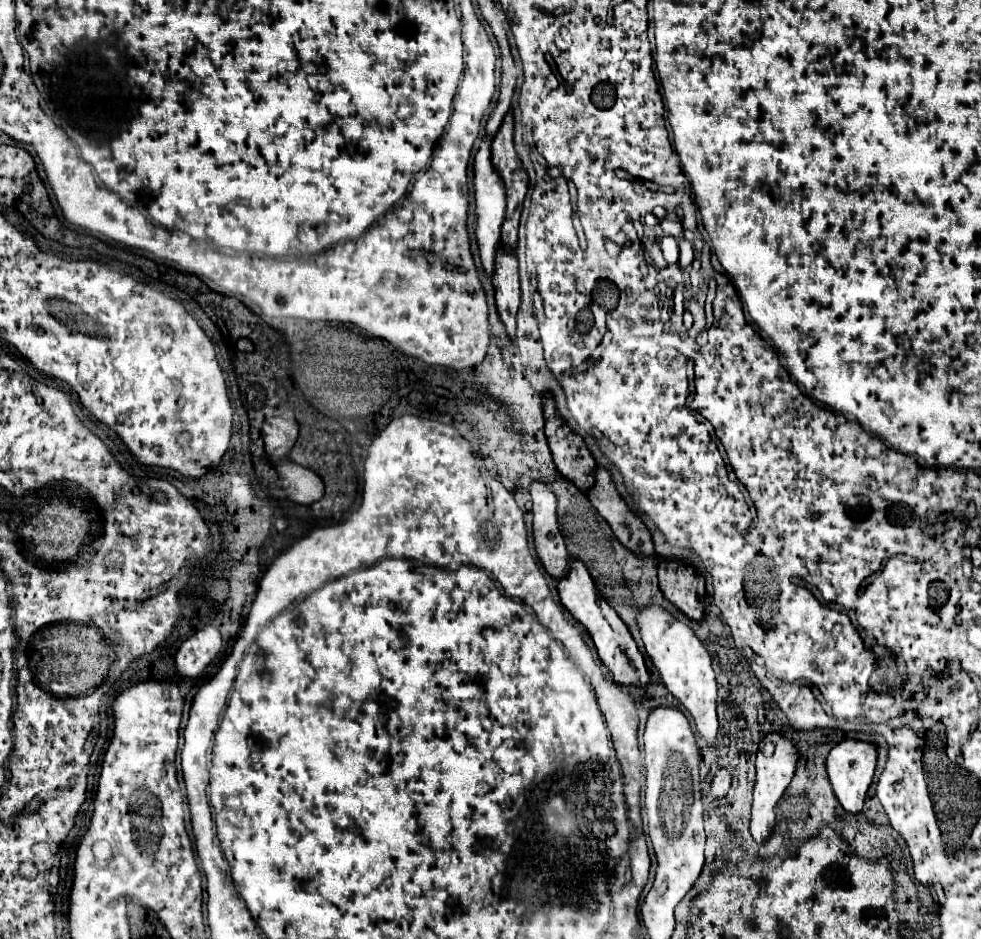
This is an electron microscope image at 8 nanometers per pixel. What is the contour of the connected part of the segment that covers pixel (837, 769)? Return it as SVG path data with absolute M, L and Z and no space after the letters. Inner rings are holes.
M843 740L841 744L837 744L825 762L827 768L827 778L831 782L831 788L835 792L835 798L839 800L839 804L851 812L857 814L863 808L865 802L865 794L869 790L869 784L873 780L873 772L877 766L877 750L873 744L869 742L859 742L859 740Z

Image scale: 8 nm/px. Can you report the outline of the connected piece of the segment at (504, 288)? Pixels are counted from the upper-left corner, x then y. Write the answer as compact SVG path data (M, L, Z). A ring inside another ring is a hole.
M499 248L495 258L495 274L493 274L493 286L495 286L495 302L501 322L507 328L507 334L511 340L515 340L515 314L519 308L519 274L517 274L517 258L515 254Z

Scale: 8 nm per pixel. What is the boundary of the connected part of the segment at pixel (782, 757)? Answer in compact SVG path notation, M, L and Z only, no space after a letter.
M769 734L759 742L759 752L757 752L757 782L753 790L753 804L751 804L751 836L755 842L767 842L767 838L773 832L775 826L775 804L783 796L785 788L789 786L793 774L795 774L795 764L797 764L799 752L795 746L783 738L781 734Z

